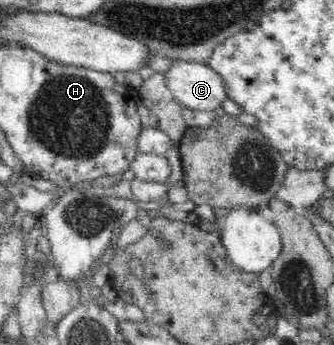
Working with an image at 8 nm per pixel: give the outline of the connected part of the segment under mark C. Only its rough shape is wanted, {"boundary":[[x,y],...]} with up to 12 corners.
{"boundary":[[176,59],[164,74],[170,97],[192,113],[229,99],[208,64]]}

